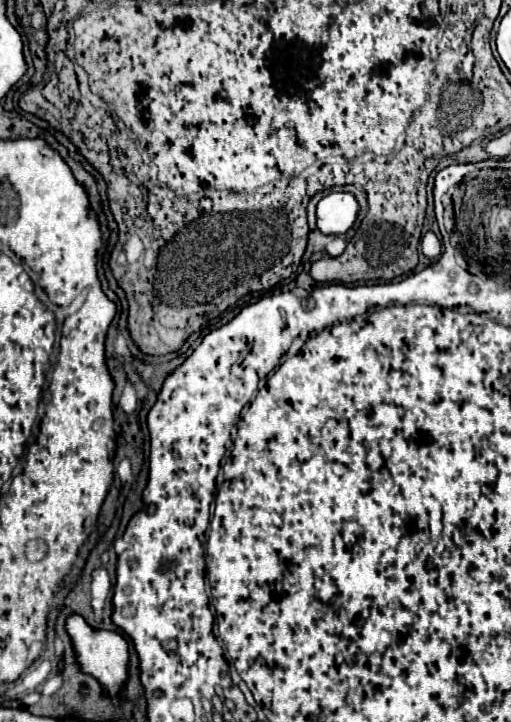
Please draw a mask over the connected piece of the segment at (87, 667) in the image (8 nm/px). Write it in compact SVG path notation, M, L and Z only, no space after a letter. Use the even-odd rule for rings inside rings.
M74 614L66 620L66 630L74 642L74 650L76 650L76 658L78 664L82 666L82 672L92 674L94 678L98 678L98 682L104 686L104 690L108 694L118 694L126 682L126 670L128 670L128 644L126 640L116 634L116 632L108 632L108 630L94 630L90 628L82 616Z

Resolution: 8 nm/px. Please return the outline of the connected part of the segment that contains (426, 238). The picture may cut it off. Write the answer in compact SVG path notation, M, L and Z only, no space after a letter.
M426 232L422 236L420 248L422 248L422 252L424 252L426 258L438 258L440 252L442 252L442 246L440 246L440 242L438 242L438 238L436 238L434 232Z

